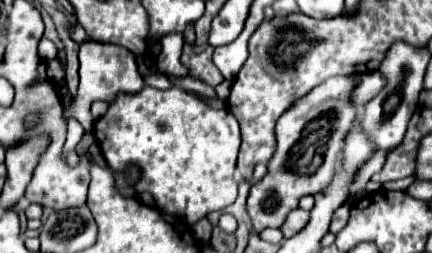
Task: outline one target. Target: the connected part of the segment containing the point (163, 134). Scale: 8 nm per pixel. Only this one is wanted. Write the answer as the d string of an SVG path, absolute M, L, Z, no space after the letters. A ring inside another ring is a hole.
M145 87L135 95L119 95L103 117L95 123L93 135L101 147L107 165L117 173L127 173L129 167L139 169L139 179L133 185L135 193L151 193L165 213L179 213L189 225L207 217L211 211L225 209L237 197L237 183L233 179L239 153L239 125L229 109L211 109L197 101L187 91L157 91Z

